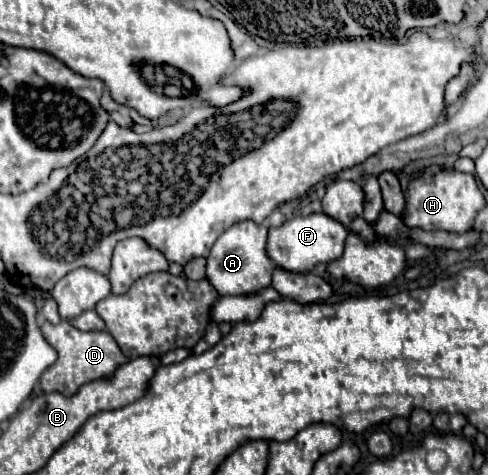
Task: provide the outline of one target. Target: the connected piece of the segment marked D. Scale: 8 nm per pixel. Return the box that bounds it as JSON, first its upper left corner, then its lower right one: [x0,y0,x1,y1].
[40,320,130,396]

